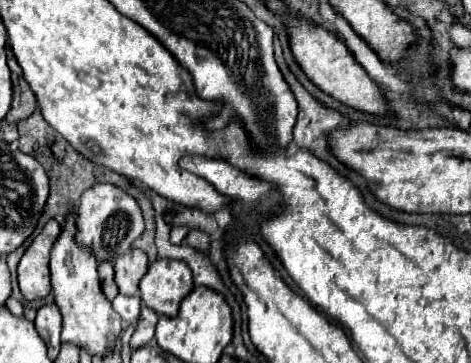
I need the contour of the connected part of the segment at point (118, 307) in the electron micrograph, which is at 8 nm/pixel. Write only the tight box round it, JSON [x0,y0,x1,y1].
[113,294,141,324]

